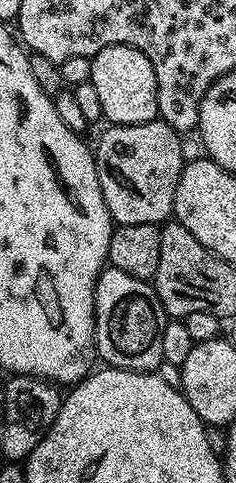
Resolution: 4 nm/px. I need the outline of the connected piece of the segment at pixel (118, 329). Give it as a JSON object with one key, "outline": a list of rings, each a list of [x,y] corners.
{"outline":[[[106,267],[100,272],[100,277],[96,281],[96,352],[105,366],[139,373],[159,370],[164,359],[162,331],[165,324],[164,308],[155,288],[149,282],[134,279],[134,275],[126,275],[126,271],[118,271],[111,267]]]}

